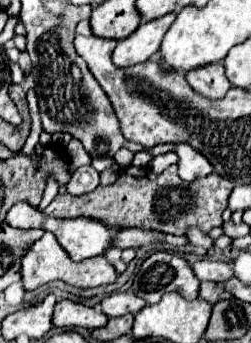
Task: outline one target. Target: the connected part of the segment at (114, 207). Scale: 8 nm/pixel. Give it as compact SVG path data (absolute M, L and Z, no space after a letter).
M130 165L121 171L122 173L118 173L118 179L108 187L98 185L92 193L80 197L70 197L68 193L56 195L54 201L44 209L44 215L56 219L88 217L112 229L138 227L170 235L184 235L188 227L200 227L204 233L208 233L212 227L220 227L222 211L226 209L232 191L232 181L218 177L218 173L210 173L208 177L198 179L190 185L184 183L176 171L176 165L172 165L160 175L151 175L148 166Z

